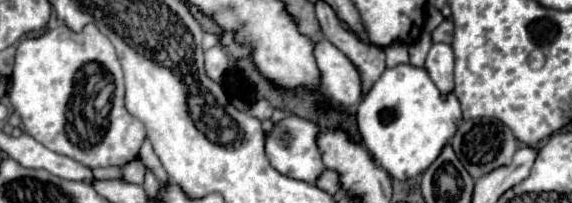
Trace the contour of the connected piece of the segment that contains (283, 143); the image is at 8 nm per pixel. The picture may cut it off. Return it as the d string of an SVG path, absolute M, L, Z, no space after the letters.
M290 115L282 119L280 123L276 123L272 133L266 137L266 155L268 155L270 165L286 177L306 181L306 183L316 183L318 175L324 171L324 163L316 147L316 133L318 133L316 123L296 117L296 115Z

